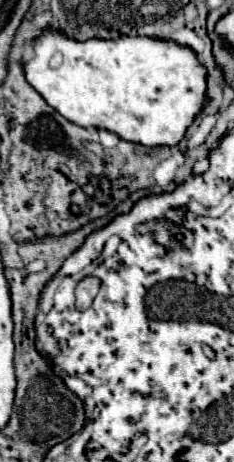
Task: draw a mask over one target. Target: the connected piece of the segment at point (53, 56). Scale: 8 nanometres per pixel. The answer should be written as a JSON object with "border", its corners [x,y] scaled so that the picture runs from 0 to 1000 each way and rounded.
{"border":[[[184,63],[184,71],[167,80],[141,84],[141,128],[124,132],[98,132],[90,145],[107,154],[107,171],[115,180],[192,214],[201,227],[218,227],[244,245],[261,245],[278,258],[312,262],[321,271],[346,271],[346,275],[406,275],[406,279],[457,279],[457,284],[483,284],[500,288],[526,305],[560,305],[560,310],[603,310],[603,314],[637,314],[637,318],[662,318],[662,314],[756,314],[799,275],[816,271],[816,262],[833,258],[833,249],[868,236],[876,227],[876,149],[850,141],[842,132],[842,119],[799,106],[799,102],[774,102],[774,97],[722,97],[705,89],[679,89],[679,84],[645,84],[645,80],[551,80],[551,76],[526,76],[517,84],[372,84],[372,89],[329,89],[329,84],[295,84],[269,67],[244,67],[244,63]]]}

